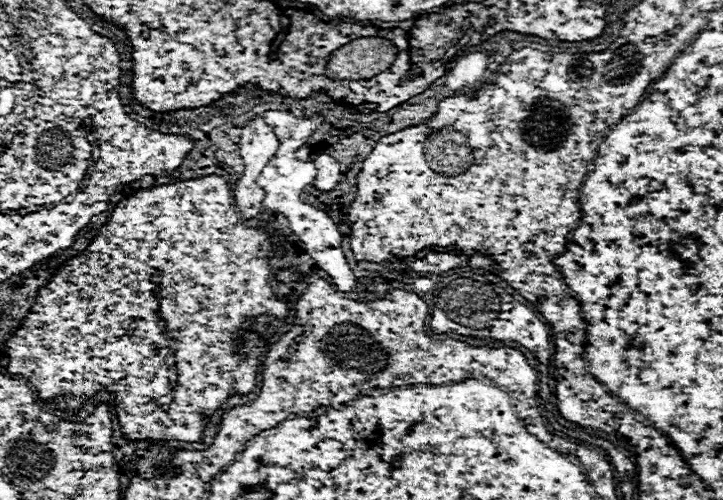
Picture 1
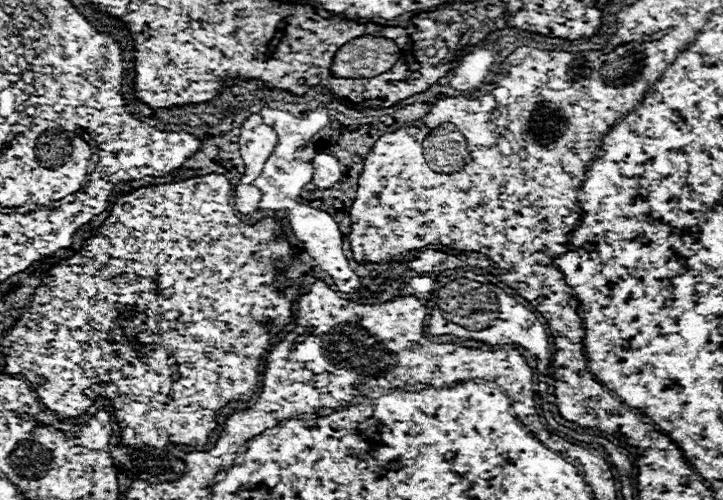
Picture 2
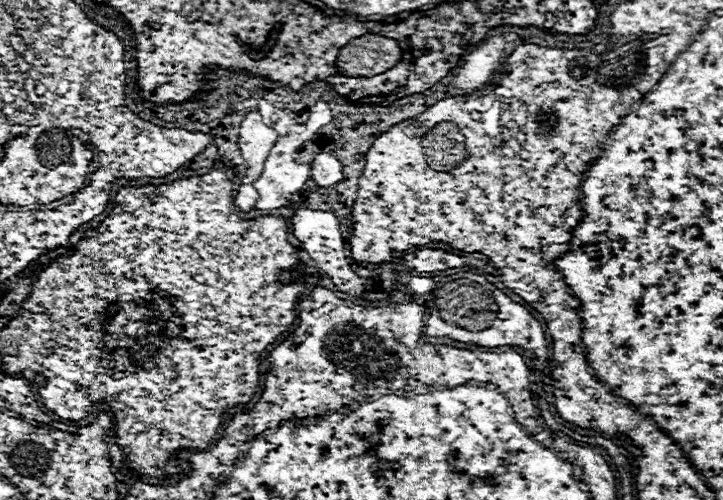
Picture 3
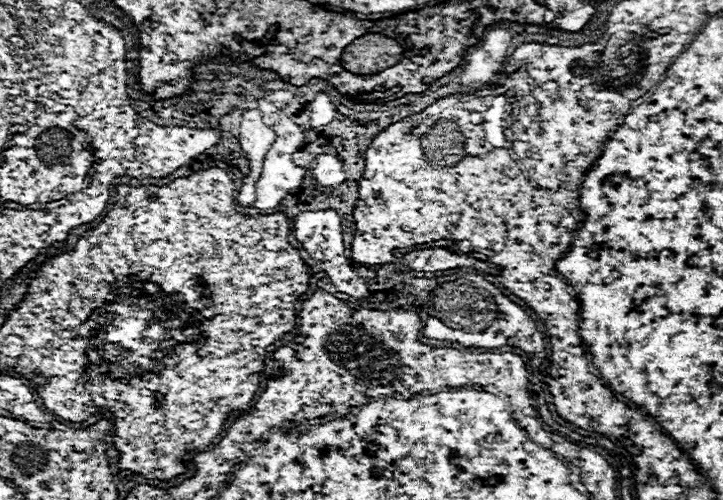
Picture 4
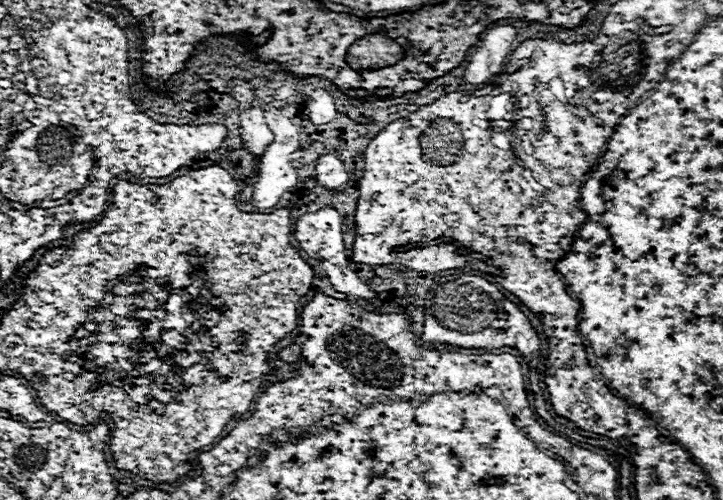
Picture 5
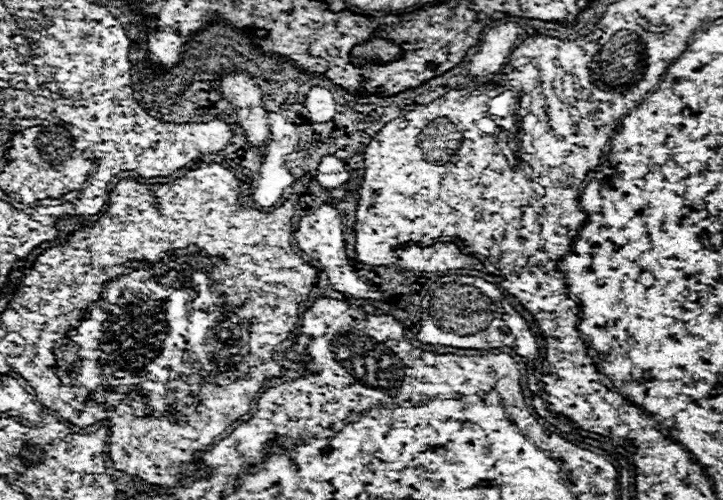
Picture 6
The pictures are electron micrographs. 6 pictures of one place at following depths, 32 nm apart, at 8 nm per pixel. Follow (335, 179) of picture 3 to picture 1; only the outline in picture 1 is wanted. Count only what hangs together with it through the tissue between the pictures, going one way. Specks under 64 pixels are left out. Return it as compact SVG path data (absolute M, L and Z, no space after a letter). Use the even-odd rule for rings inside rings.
M318 154L314 158L314 166L316 166L316 178L314 178L314 186L318 190L332 190L338 182L340 182L340 164L336 158L328 156L328 154Z

